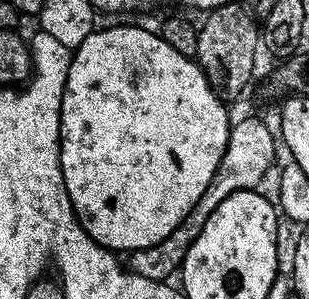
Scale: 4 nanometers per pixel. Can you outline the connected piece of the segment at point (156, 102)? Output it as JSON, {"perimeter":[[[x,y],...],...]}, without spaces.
{"perimeter":[[[139,23],[112,25],[109,29],[97,28],[75,49],[70,71],[66,75],[66,87],[60,108],[60,166],[73,211],[81,227],[92,239],[111,251],[121,251],[120,249],[133,251],[154,247],[170,236],[198,199],[201,199],[207,184],[214,179],[223,153],[226,151],[230,120],[228,121],[228,109],[223,103],[225,104],[221,94],[212,88],[208,76],[200,70],[193,58],[178,55],[178,51],[174,51],[174,47],[166,43],[166,39],[158,39],[158,35],[146,31]]]}

